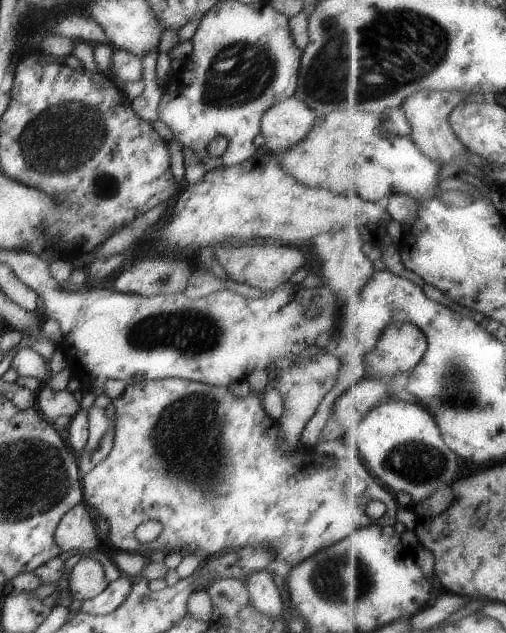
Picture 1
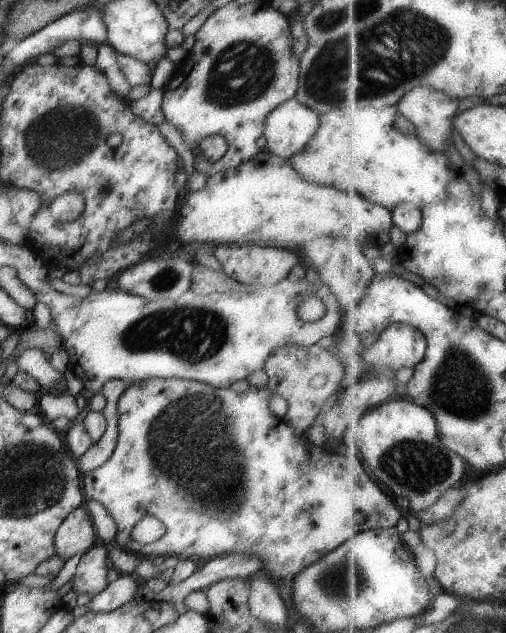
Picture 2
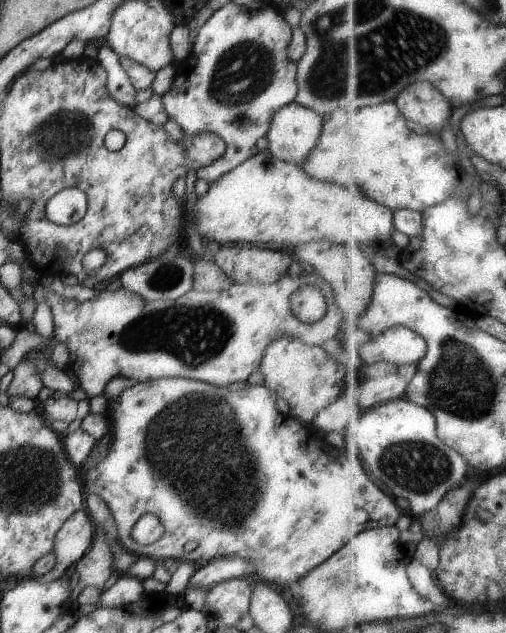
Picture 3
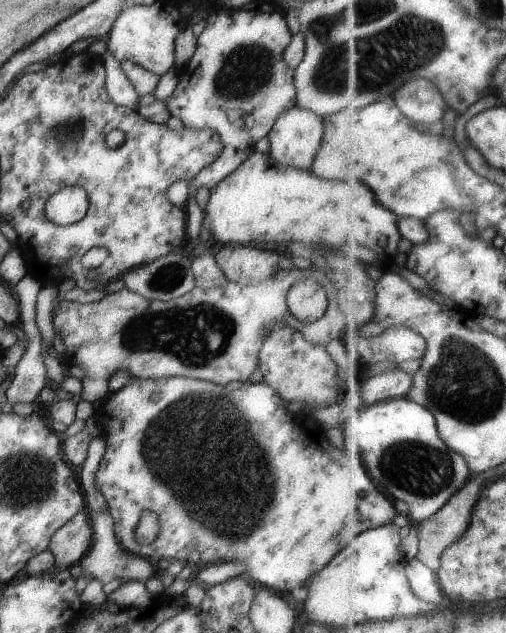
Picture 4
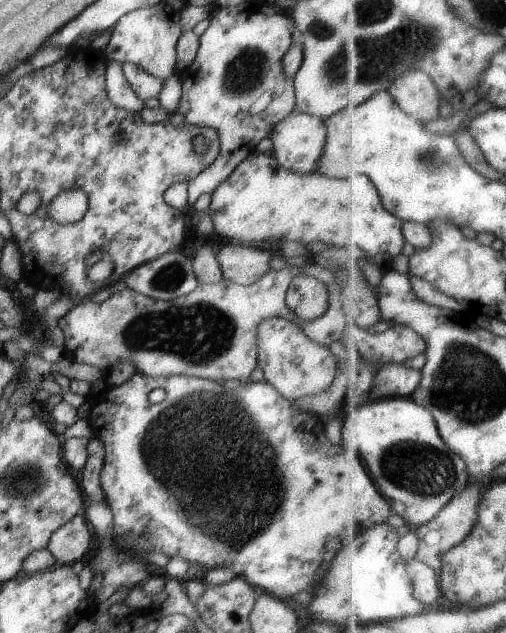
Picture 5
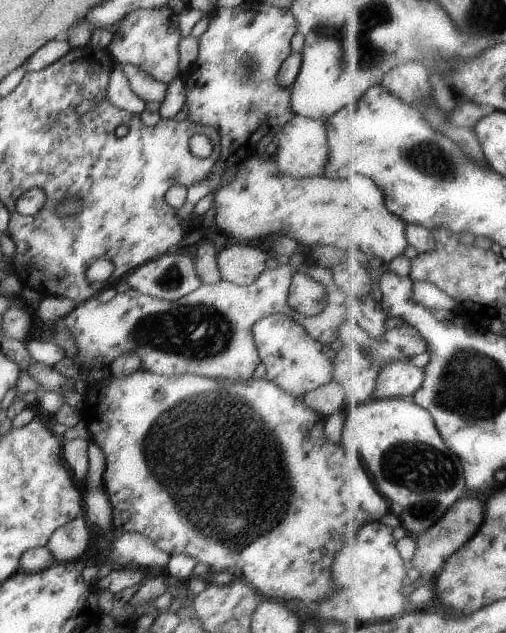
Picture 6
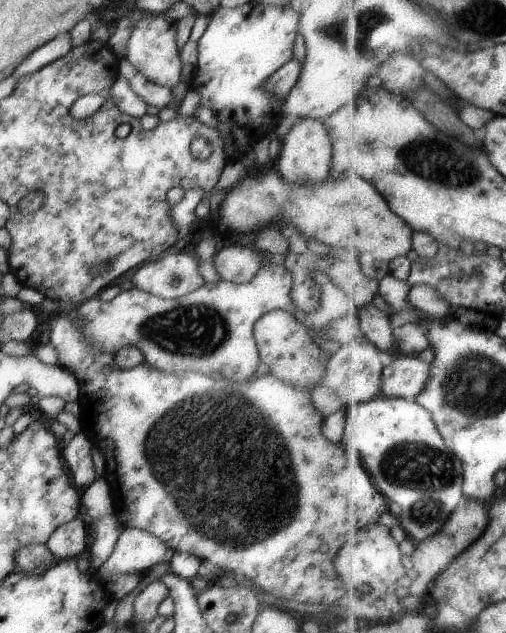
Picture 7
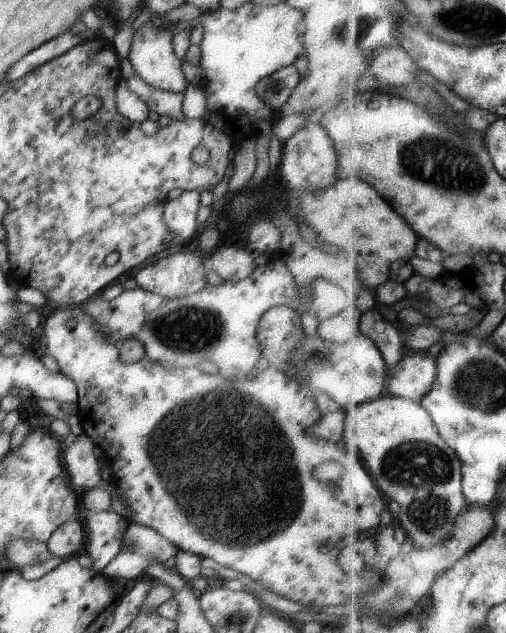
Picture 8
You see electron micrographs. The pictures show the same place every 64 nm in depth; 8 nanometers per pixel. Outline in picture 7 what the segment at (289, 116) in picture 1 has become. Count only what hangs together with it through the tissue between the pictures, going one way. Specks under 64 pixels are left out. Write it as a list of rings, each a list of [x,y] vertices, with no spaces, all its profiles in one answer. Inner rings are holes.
[[[296,117],[291,123],[291,128],[284,135],[276,138],[280,151],[272,163],[287,182],[295,184],[318,183],[329,177],[331,145],[322,120]]]

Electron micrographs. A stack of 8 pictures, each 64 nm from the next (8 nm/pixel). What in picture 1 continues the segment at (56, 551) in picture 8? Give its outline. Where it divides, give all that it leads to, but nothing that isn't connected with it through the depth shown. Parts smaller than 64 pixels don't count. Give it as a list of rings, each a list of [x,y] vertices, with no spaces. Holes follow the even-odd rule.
[[[84,501],[78,502],[63,514],[53,536],[61,552],[78,550],[80,554],[86,554],[93,548],[105,548],[104,541],[97,532],[92,512]]]

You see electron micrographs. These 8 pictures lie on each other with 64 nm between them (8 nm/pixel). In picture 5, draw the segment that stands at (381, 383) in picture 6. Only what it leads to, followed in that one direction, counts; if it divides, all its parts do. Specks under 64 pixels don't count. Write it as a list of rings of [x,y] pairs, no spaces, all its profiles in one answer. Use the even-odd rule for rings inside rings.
[[[392,363],[382,366],[377,372],[371,389],[371,400],[412,397],[422,379],[422,370],[409,368],[405,364]]]

